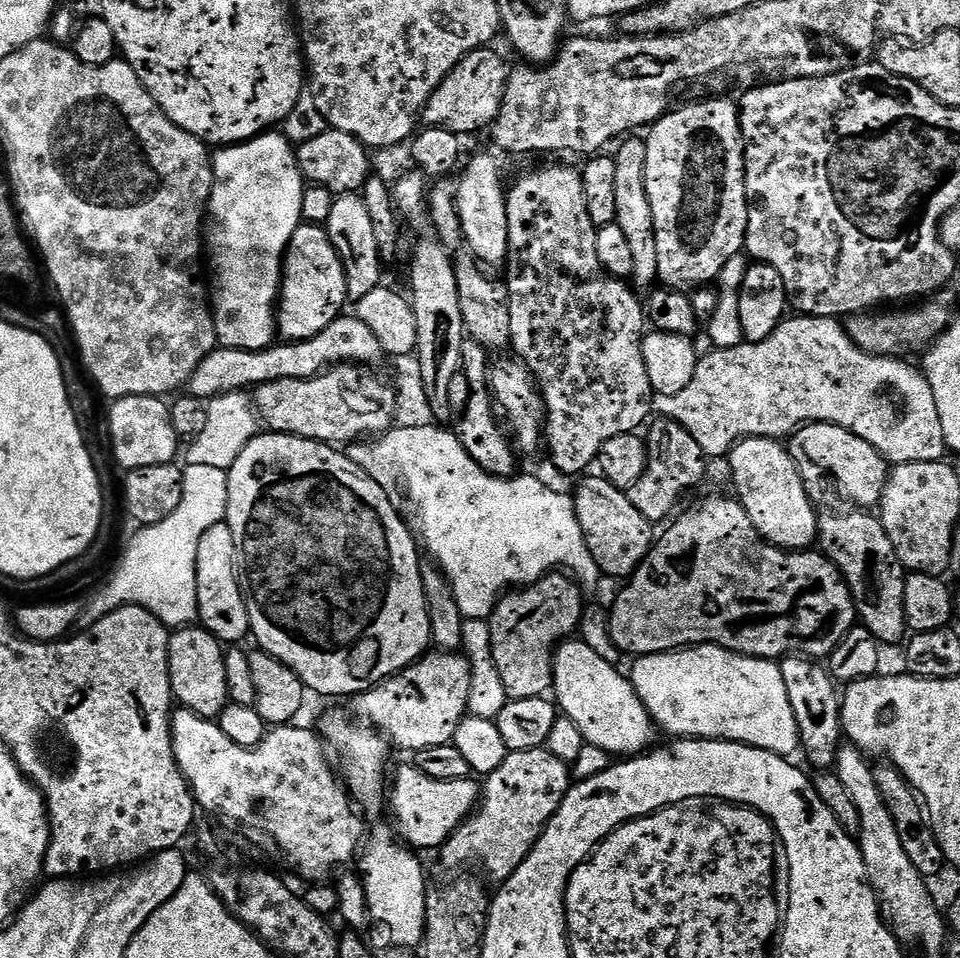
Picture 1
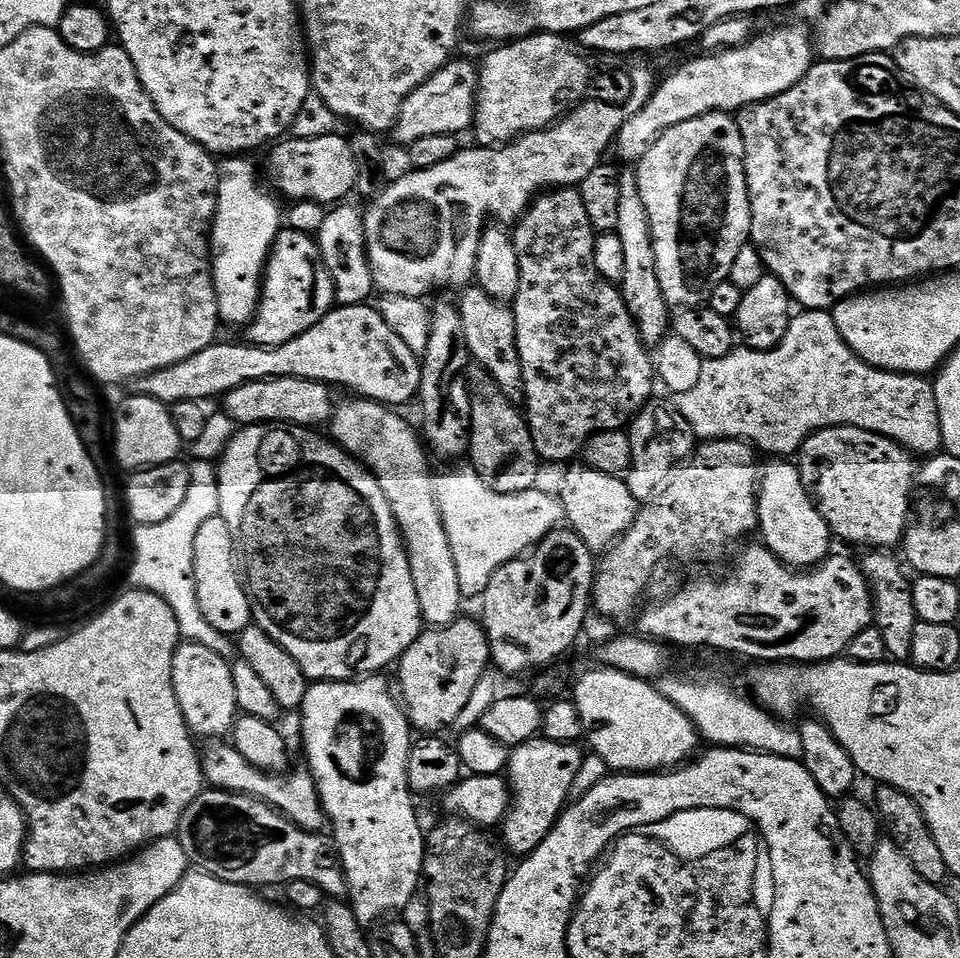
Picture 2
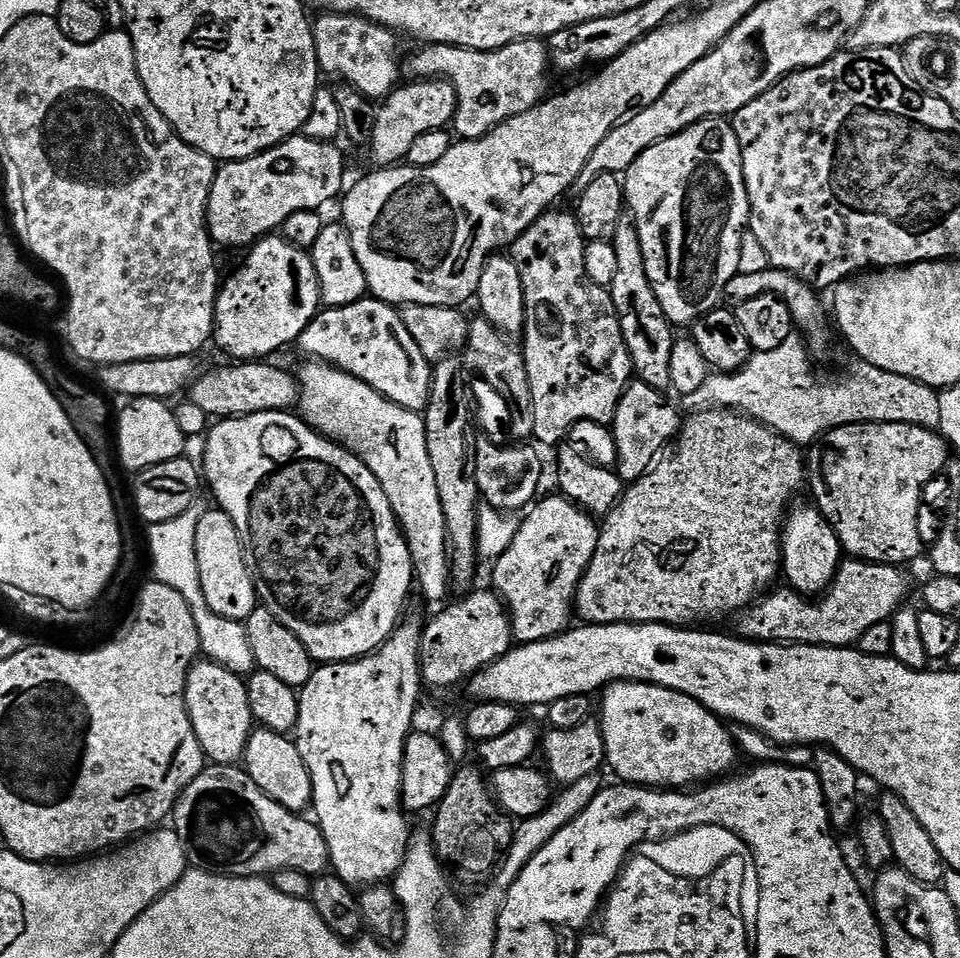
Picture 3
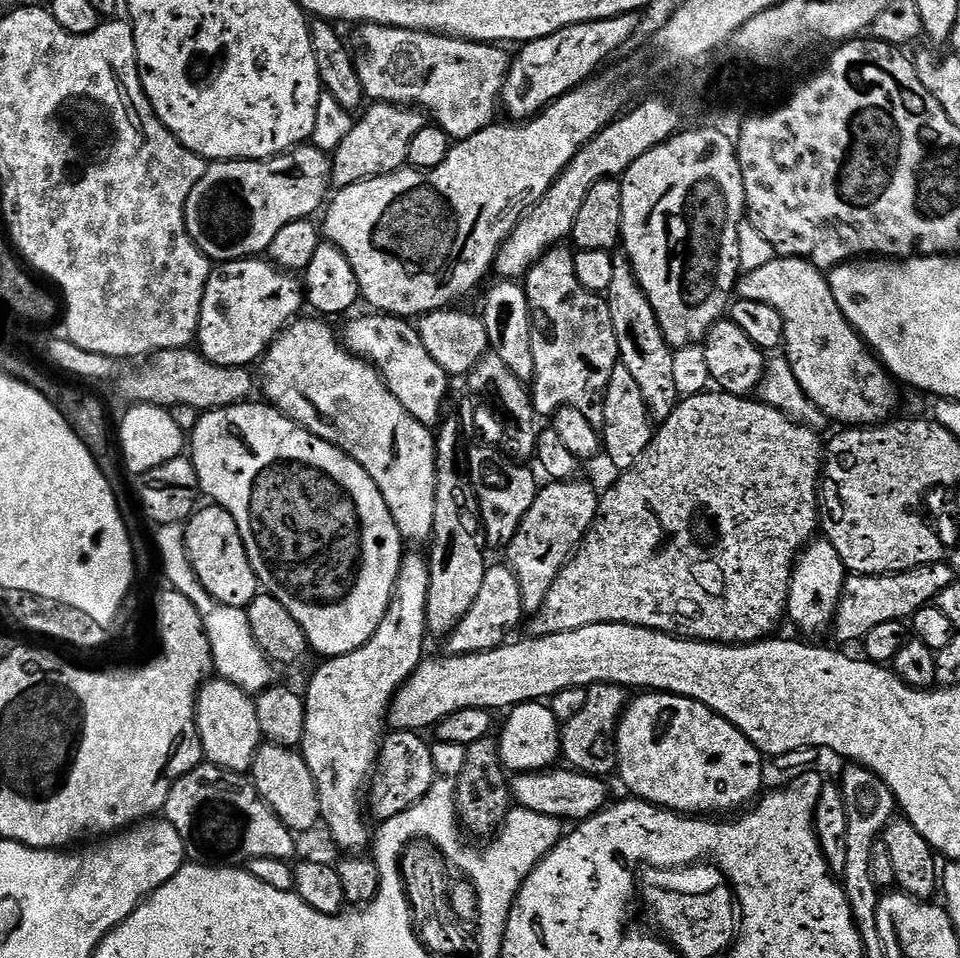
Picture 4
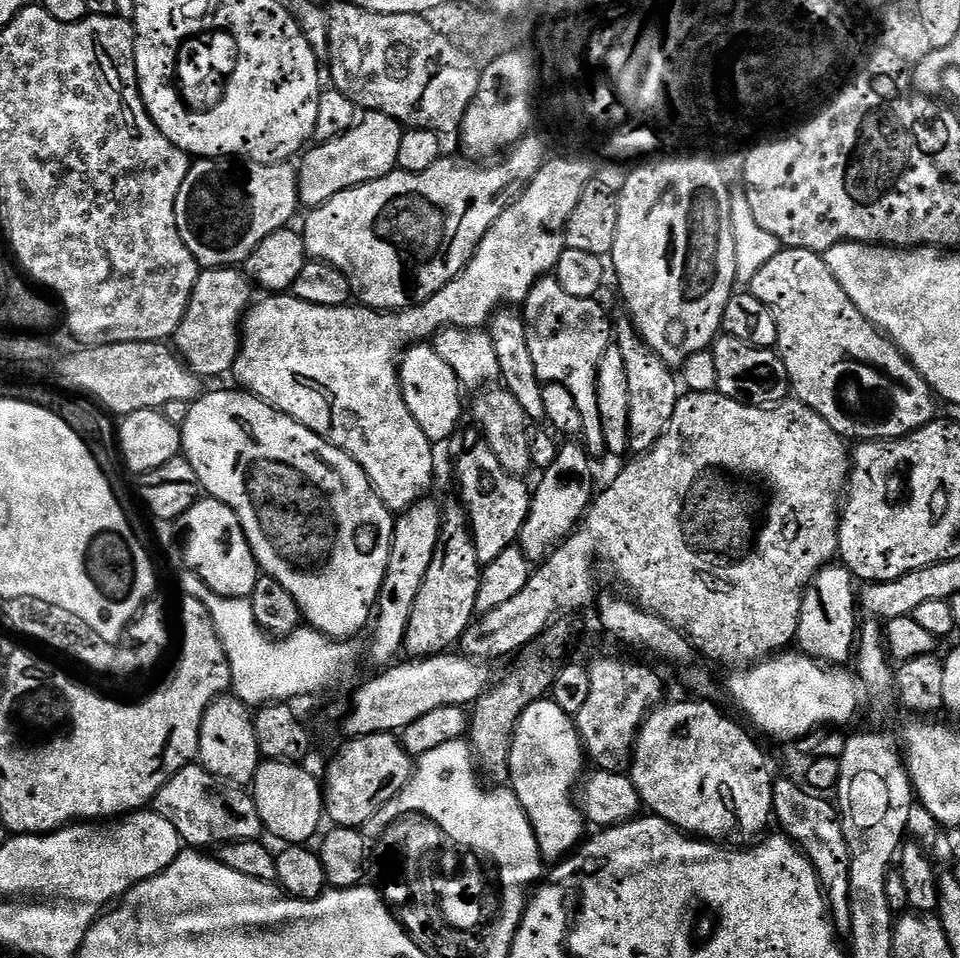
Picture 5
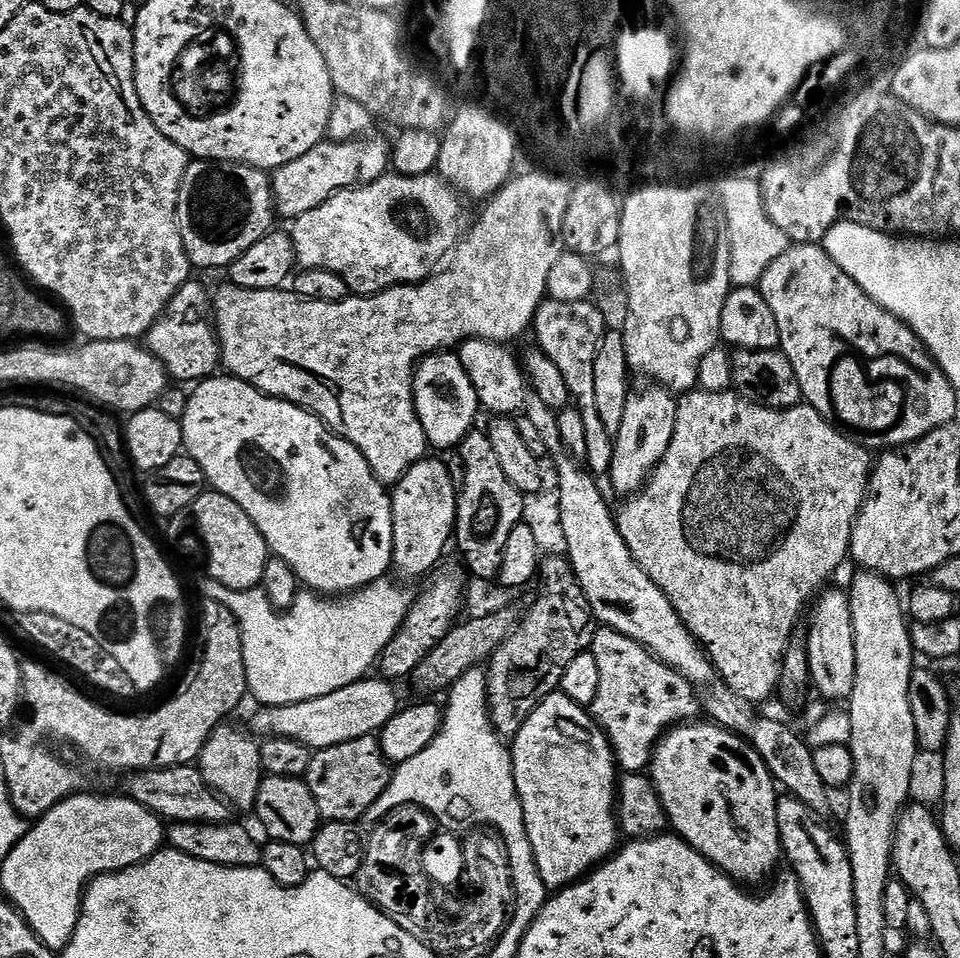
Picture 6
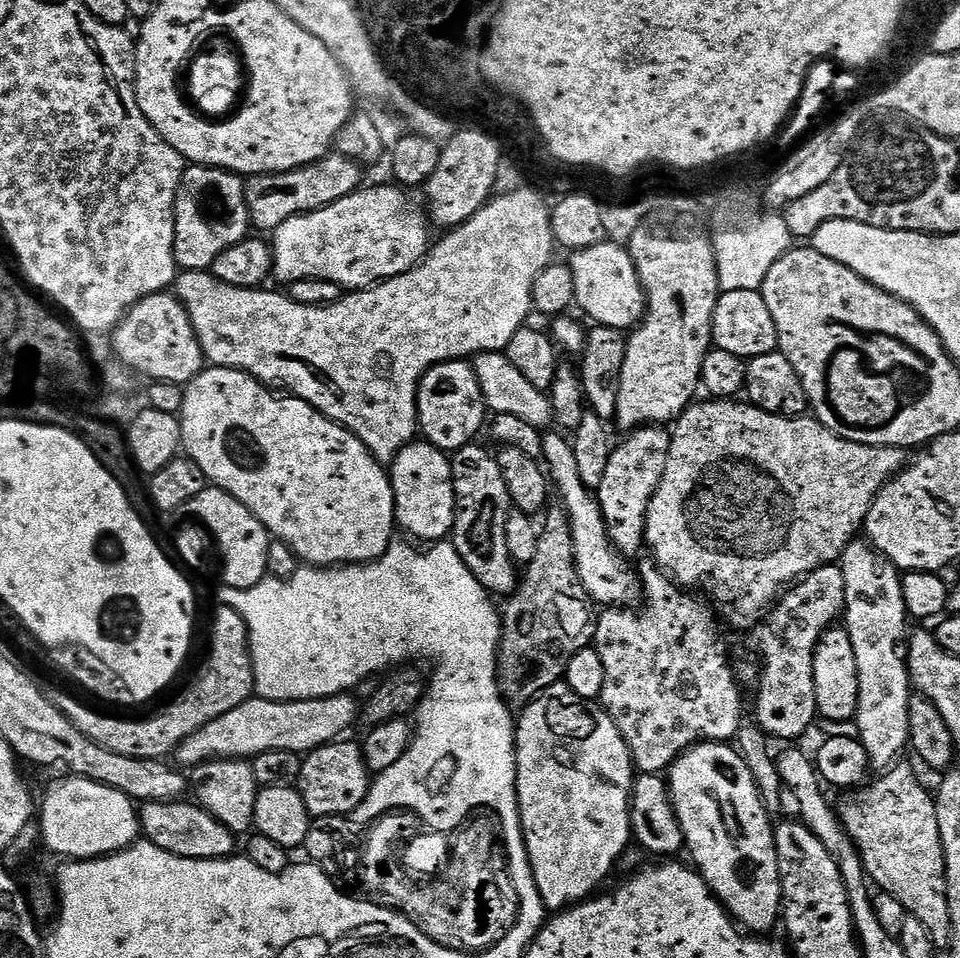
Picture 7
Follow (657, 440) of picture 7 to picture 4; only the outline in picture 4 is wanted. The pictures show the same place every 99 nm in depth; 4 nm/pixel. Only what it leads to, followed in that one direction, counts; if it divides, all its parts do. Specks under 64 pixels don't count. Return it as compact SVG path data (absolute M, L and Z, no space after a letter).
M624 254L613 255L612 261L614 278L608 287L606 299L614 318L614 334L618 338L620 359L637 379L642 396L648 403L649 413L657 421L663 422L670 418L682 399L678 386L674 386L674 350L662 334L654 306L650 306L650 298L646 298L640 288L631 261Z

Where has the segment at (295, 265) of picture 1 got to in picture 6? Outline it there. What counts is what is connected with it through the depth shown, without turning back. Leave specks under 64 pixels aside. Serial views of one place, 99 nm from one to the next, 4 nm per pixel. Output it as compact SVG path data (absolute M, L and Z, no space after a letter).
M189 278L146 333L146 347L160 359L169 377L181 385L192 386L217 375L222 357L214 323L213 293L207 292L196 278Z

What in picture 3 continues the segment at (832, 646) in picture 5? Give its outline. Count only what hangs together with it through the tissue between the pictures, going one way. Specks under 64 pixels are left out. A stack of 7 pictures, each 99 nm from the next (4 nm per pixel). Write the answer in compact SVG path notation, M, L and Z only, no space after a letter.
M809 506L794 512L787 517L782 528L782 576L788 579L787 587L791 591L799 592L805 598L816 598L831 588L836 571L840 568L840 539L819 508Z

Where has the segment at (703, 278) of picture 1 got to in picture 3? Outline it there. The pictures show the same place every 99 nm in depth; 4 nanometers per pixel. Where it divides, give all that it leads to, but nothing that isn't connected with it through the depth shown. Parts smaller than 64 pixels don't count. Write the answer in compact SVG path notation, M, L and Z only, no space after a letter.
M709 118L707 120L700 120L696 124L691 124L686 130L682 130L673 136L668 136L664 140L659 140L654 146L647 148L647 150L628 167L623 181L624 198L627 207L630 209L631 215L632 212L636 215L636 217L634 217L634 223L640 237L646 274L650 278L654 294L662 306L664 317L666 317L673 326L680 326L680 324L691 326L695 324L697 320L701 320L707 312L713 312L714 309L721 307L726 286L738 275L742 268L740 265L740 243L750 224L750 209L748 206L748 191L746 190L746 182L744 181L744 163L742 162L742 154L740 153L740 140L736 136L736 129L724 118Z

